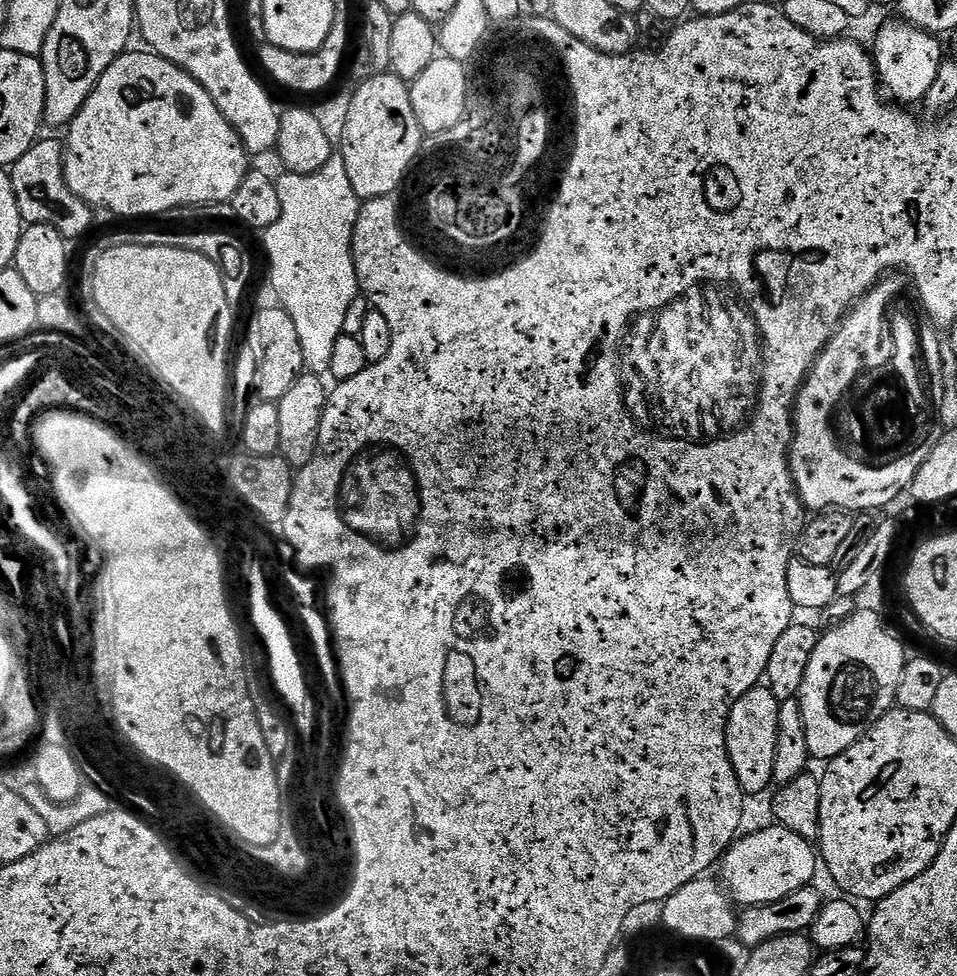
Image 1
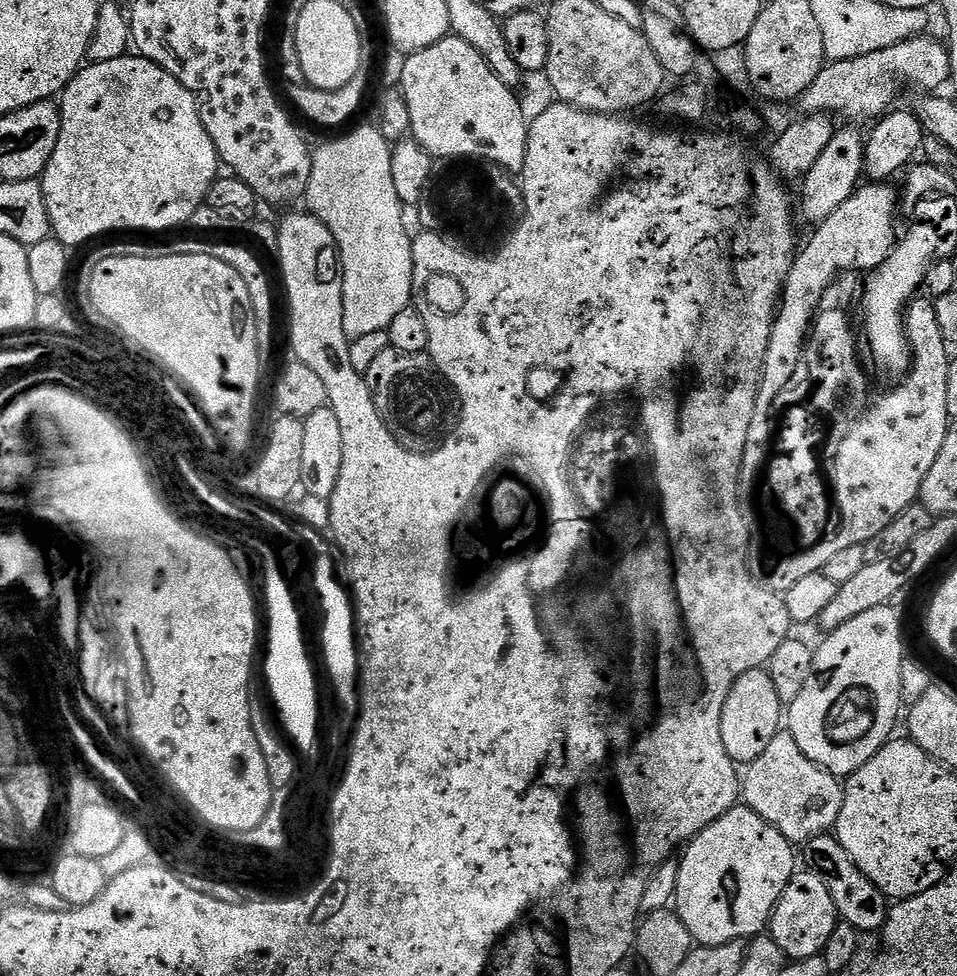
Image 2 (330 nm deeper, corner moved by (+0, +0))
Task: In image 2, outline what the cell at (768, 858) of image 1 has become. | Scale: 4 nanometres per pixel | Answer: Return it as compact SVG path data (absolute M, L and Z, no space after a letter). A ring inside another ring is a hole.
M737 806L722 814L722 818L687 841L684 850L684 857L678 860L680 868L674 910L682 918L686 930L690 930L693 941L705 948L722 946L735 940L747 941L753 936L761 935L769 927L772 911L782 898L782 890L786 890L798 871L797 849L777 828L767 824L757 812L747 806Z

